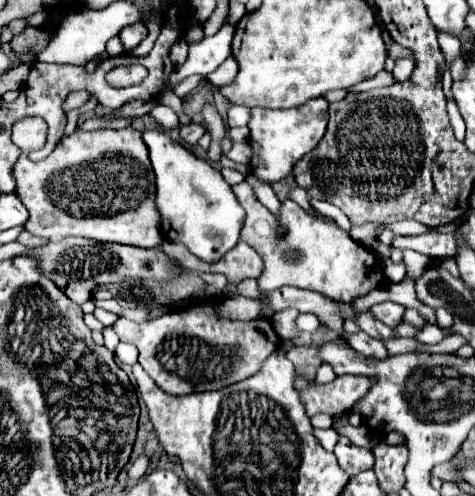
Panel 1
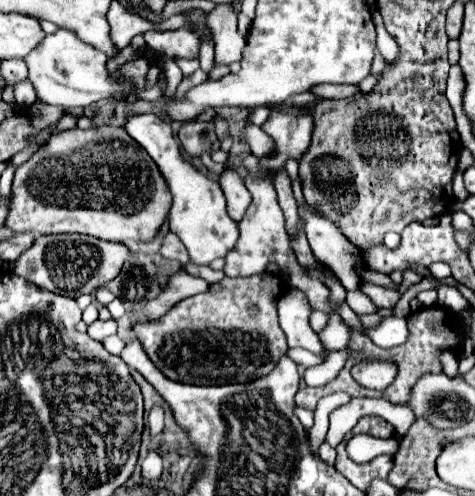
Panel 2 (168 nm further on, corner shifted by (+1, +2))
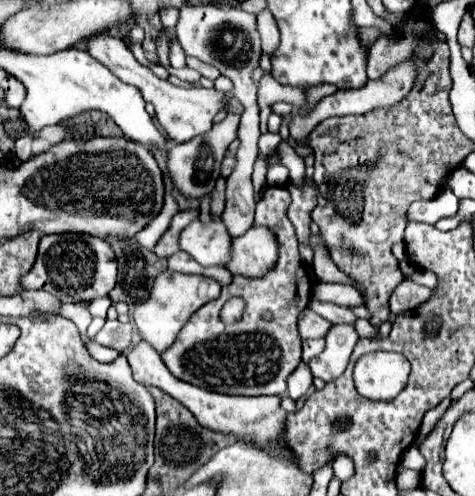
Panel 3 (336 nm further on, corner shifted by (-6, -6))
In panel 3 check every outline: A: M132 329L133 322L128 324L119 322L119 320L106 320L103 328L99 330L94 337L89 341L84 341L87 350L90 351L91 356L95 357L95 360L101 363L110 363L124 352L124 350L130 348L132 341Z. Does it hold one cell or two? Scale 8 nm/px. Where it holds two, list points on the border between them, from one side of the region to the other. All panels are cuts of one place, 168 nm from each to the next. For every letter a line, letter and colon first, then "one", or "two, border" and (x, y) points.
A: two, border (91, 340), (113, 347), (121, 353)

